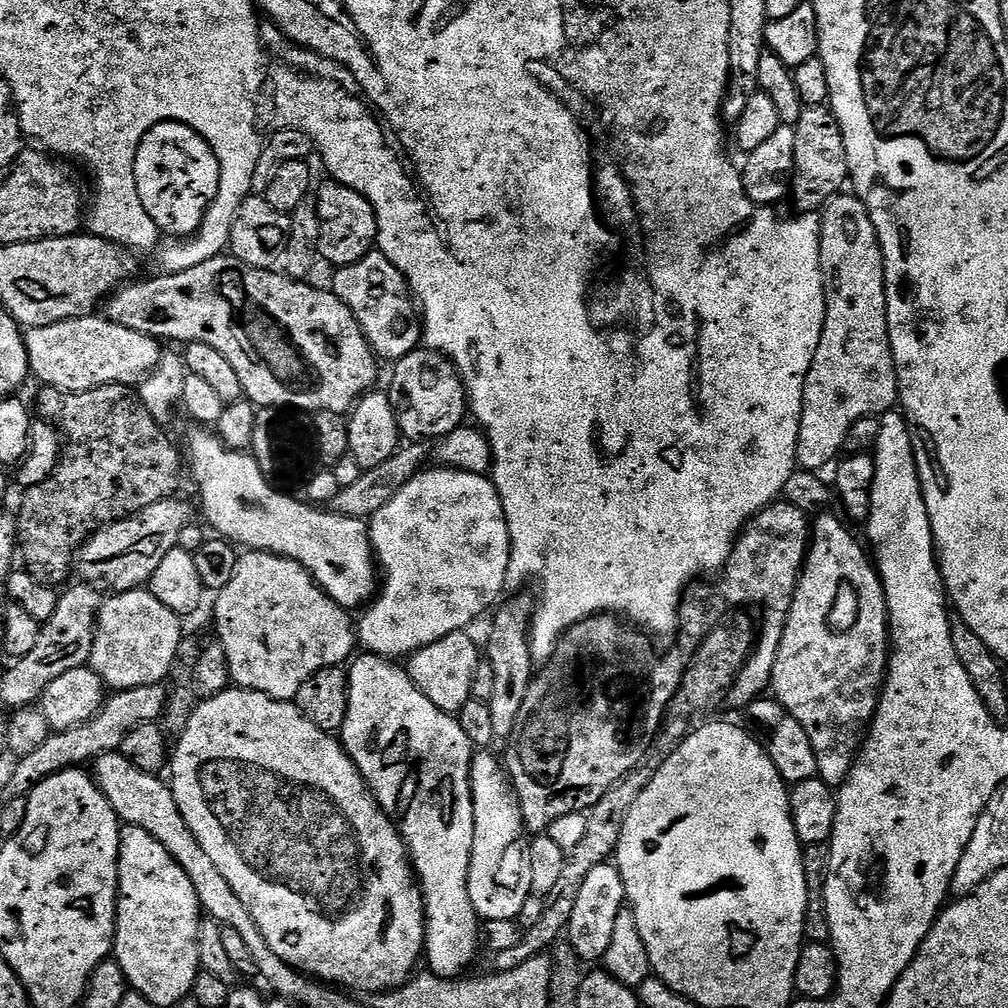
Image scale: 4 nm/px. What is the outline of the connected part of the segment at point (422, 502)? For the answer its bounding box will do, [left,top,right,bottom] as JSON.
[358,467,510,658]

